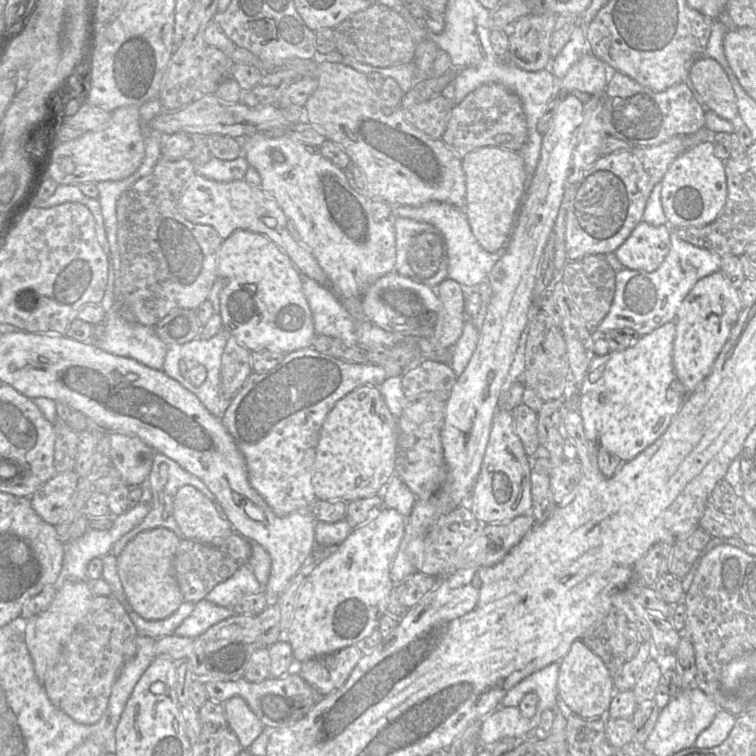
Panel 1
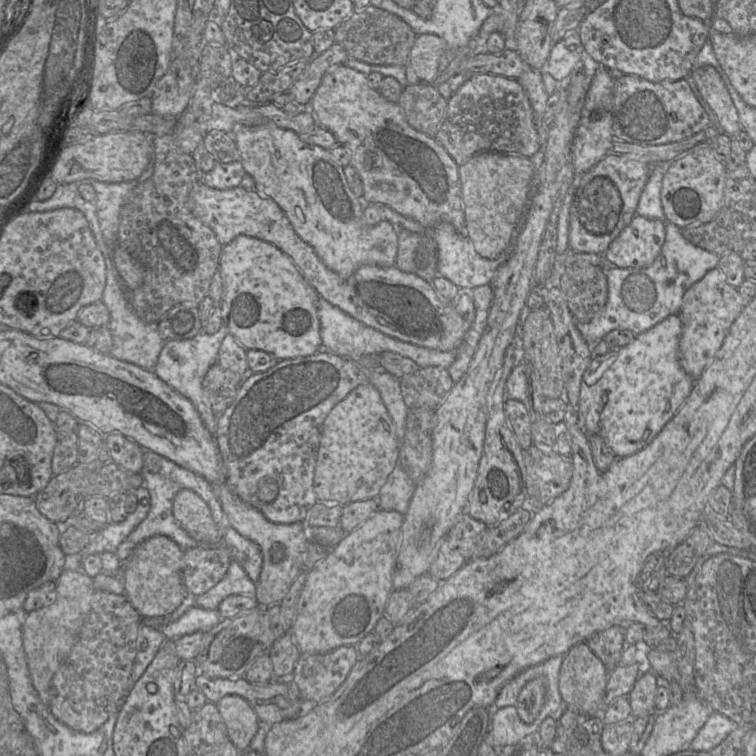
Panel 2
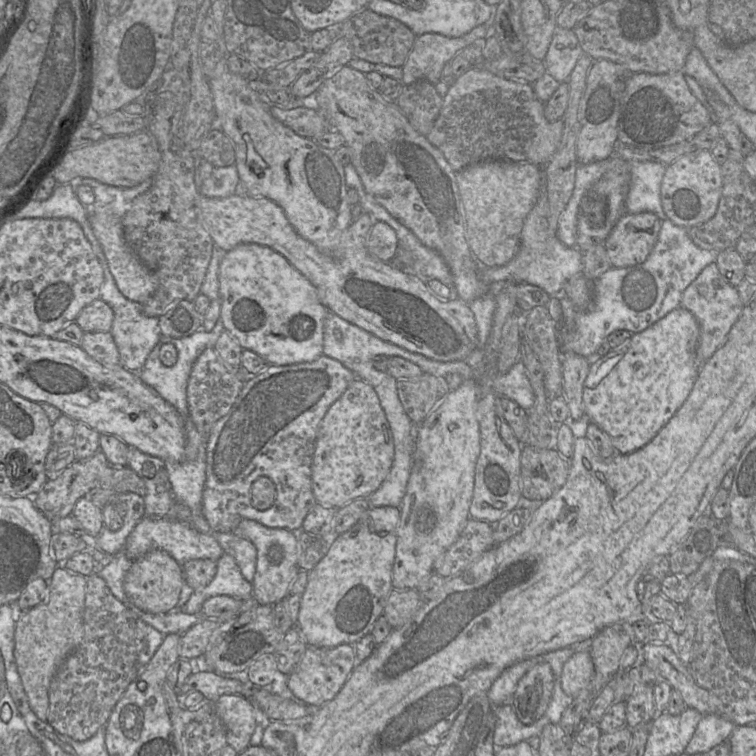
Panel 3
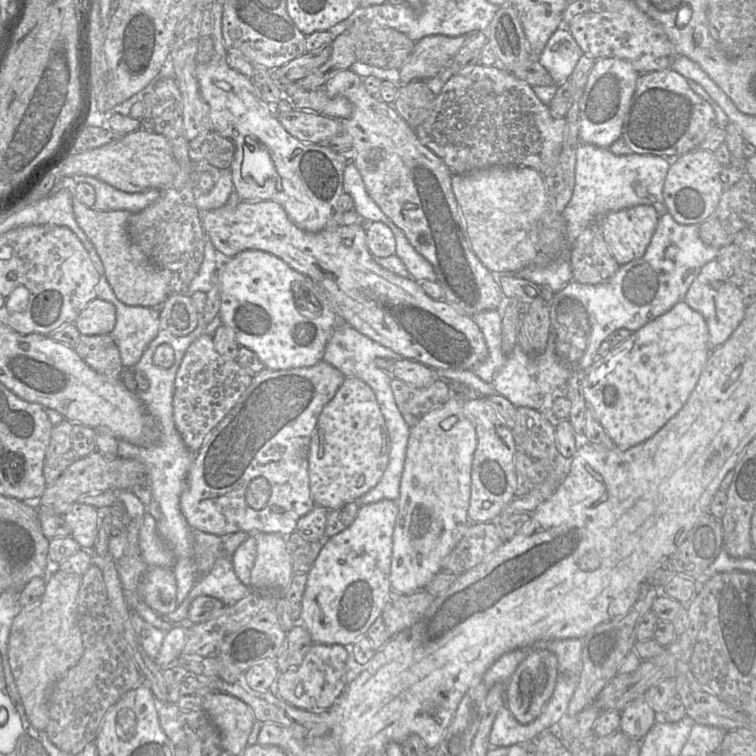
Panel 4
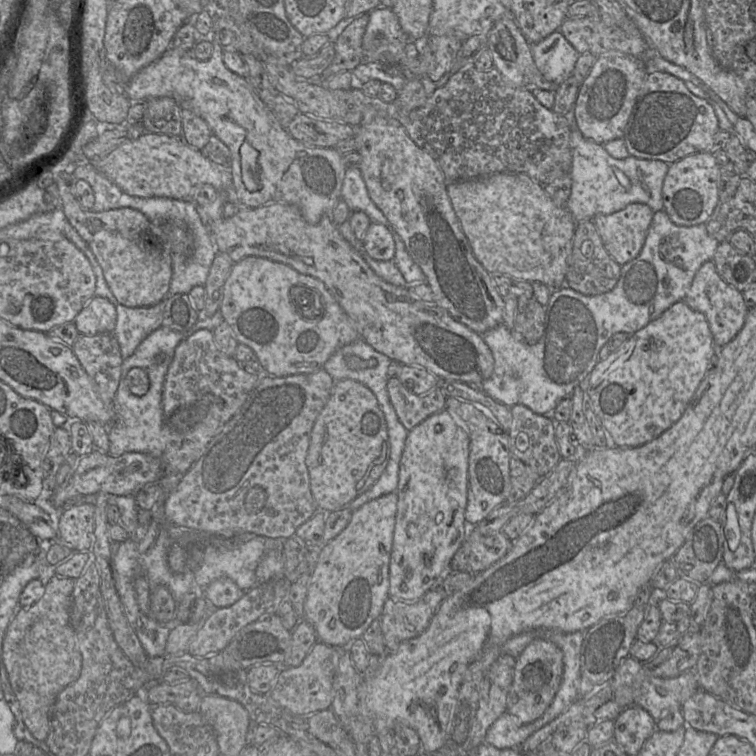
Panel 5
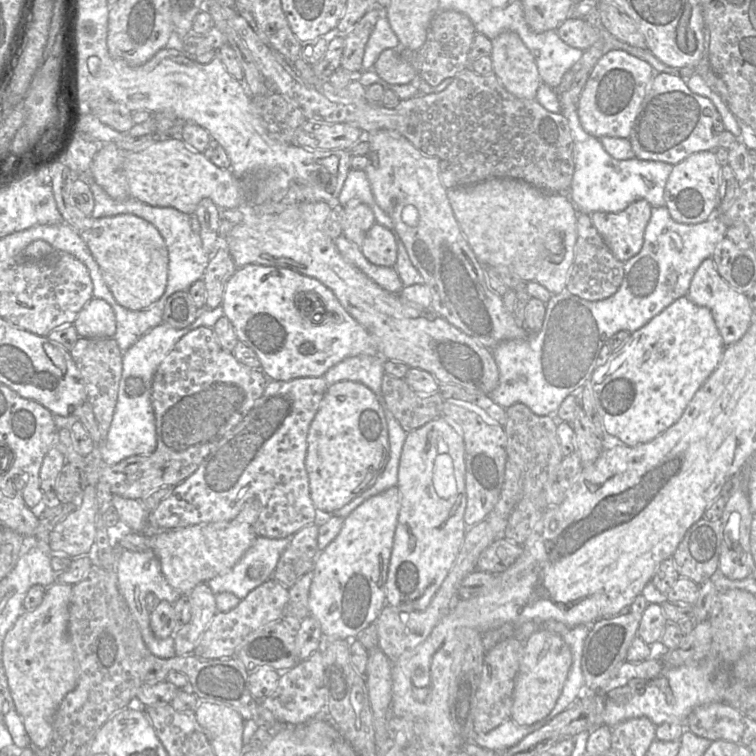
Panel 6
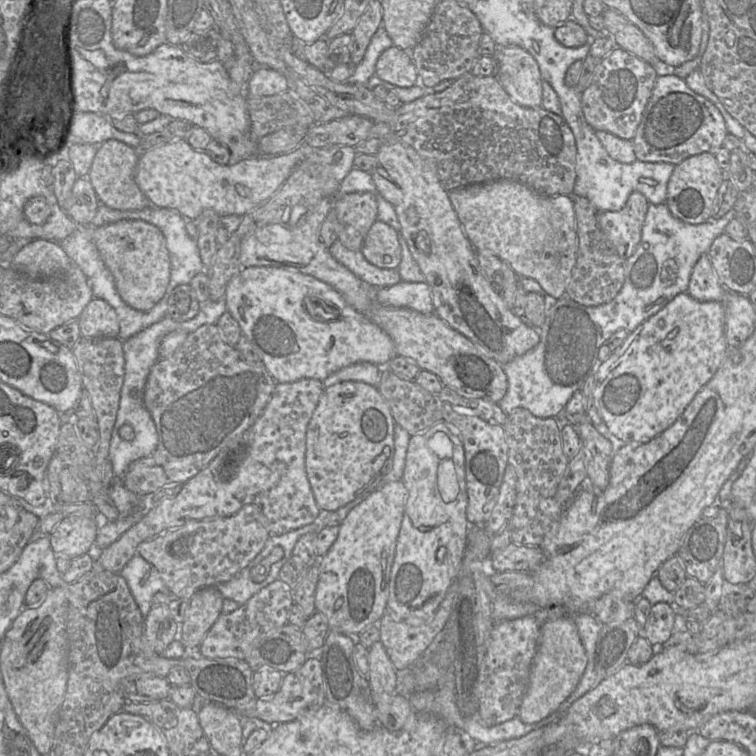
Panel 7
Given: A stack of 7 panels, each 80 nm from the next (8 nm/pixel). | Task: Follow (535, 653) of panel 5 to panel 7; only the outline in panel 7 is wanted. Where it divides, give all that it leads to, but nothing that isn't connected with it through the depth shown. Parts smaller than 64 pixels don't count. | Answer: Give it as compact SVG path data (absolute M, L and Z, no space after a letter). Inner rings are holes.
M563 616L543 623L518 718L526 724L534 724L554 713L577 687L587 662L585 648L571 617Z

